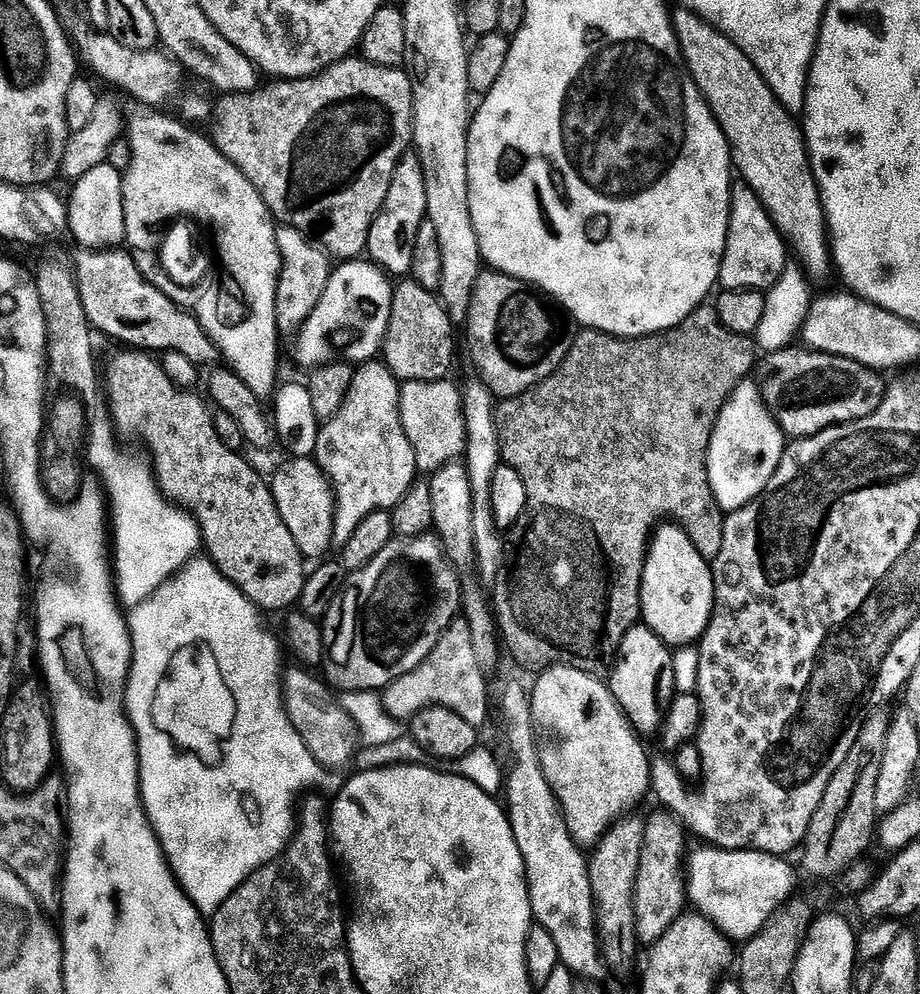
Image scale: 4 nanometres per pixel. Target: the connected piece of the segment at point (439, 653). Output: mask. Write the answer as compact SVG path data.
M457 618L447 625L446 631L448 634L437 642L436 649L419 661L426 672L424 682L432 684L432 692L428 694L424 705L427 708L454 710L478 730L483 729L483 724L488 720L488 684L484 681L486 672L480 668L475 658L470 626L464 618Z

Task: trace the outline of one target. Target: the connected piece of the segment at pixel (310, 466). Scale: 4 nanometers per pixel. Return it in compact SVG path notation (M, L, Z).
M288 458L270 476L270 487L278 514L282 522L286 522L286 530L294 534L294 542L298 542L298 550L304 555L305 561L316 562L327 557L328 547L334 544L332 531L336 525L336 497L328 477L315 459Z

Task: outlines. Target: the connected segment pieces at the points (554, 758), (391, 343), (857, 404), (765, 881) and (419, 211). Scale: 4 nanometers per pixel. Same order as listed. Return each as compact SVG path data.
M552 666L548 670L530 688L532 722L538 737L540 765L576 843L595 846L617 820L633 809L630 807L644 795L649 795L652 772L650 756L644 753L644 748L640 745L641 737L628 723L628 717L620 709L620 703L612 696L611 687L605 681L603 684L599 675L567 666Z
M412 278L401 279L395 285L392 293L392 309L390 310L390 322L384 335L382 345L382 360L388 365L388 369L396 375L397 380L442 380L449 375L452 368L452 355L456 352L456 344L452 341L452 327L454 321L448 315L448 309L444 307L439 295L420 284L415 284Z
M789 346L777 352L767 353L759 361L754 379L759 385L765 406L772 411L772 416L785 437L803 438L832 428L835 424L849 424L874 414L886 395L886 380L880 376L883 375L877 369L862 366L850 358L814 352L803 346Z
M711 846L700 847L704 848L696 848L693 852L691 849L690 855L686 860L686 896L690 901L691 907L693 904L693 906L696 907L693 909L695 909L699 915L704 916L710 923L716 925L716 927L719 928L720 931L733 942L747 942L751 940L753 936L760 935L760 931L764 929L764 926L768 923L768 920L775 914L775 912L778 912L781 908L785 907L785 905L789 903L790 897L793 895L791 892L792 887L796 884L796 876L792 873L791 866L787 864L789 861L778 856L771 856L765 852L727 852L725 848L713 848Z
M405 154L394 170L392 189L386 194L386 202L370 226L366 252L371 263L389 277L407 277L416 260L416 239L420 236L420 227L425 227L427 214L426 182L420 158L415 154Z

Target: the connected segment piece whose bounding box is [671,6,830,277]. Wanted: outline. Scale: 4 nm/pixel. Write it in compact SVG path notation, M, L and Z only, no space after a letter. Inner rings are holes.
M677 8L677 12L675 9L671 13L671 18L680 52L684 55L688 73L694 78L698 90L720 123L720 129L724 131L734 168L744 175L741 176L743 183L749 184L756 191L764 209L780 229L781 236L790 242L795 255L797 252L801 256L799 259L807 273L811 277L826 275L828 268L830 272L830 237L826 231L824 205L820 202L820 188L812 173L812 161L808 159L808 146L804 143L801 125L792 121L791 114L784 109L787 107L772 93L772 87L766 83L764 75L752 65L749 56L730 37L687 8Z

